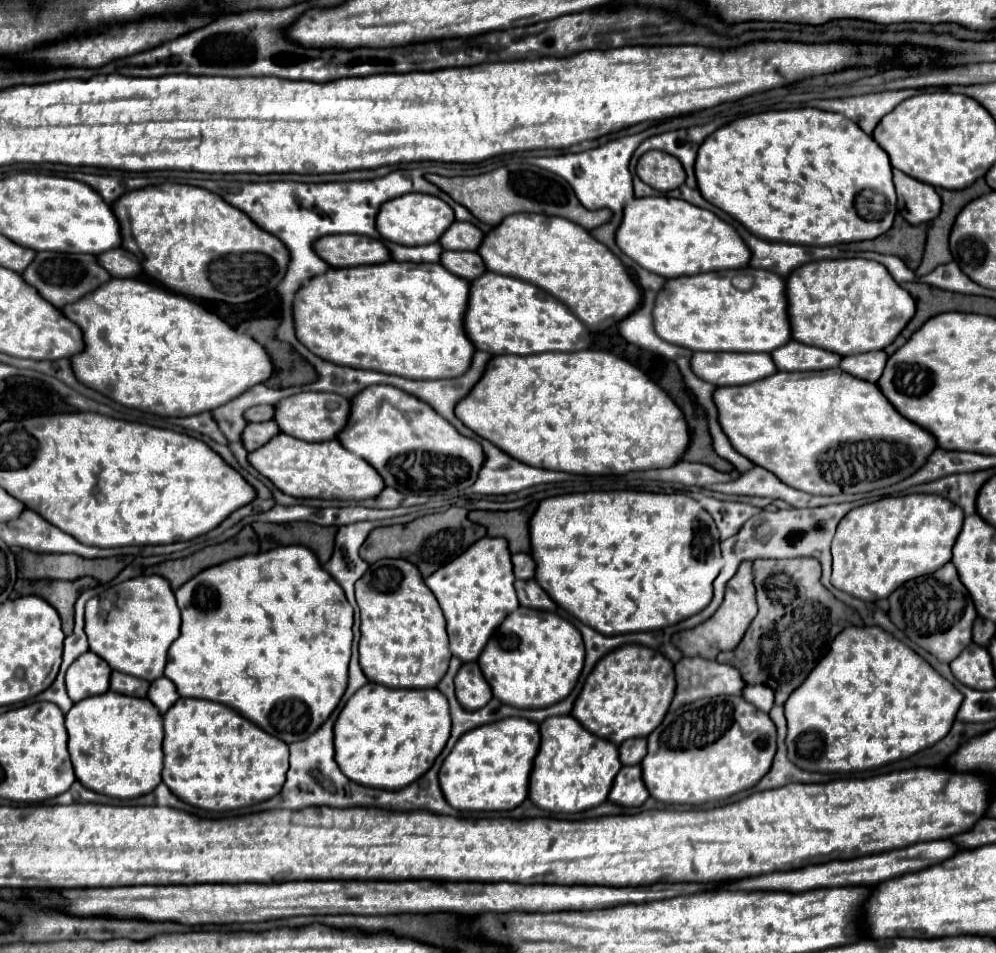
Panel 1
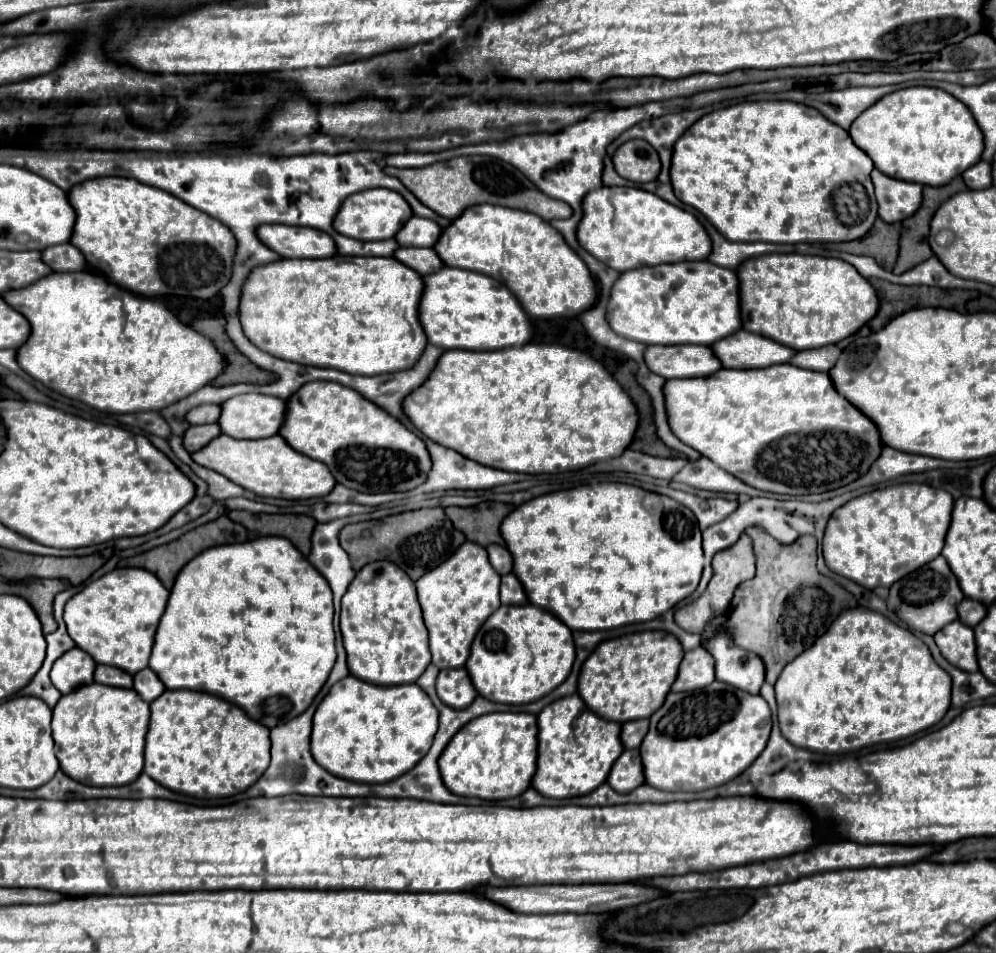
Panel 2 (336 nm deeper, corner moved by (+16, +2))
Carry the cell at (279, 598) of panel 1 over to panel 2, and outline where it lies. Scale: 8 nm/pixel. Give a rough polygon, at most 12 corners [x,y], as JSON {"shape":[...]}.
{"shape":[[284,537],[174,581],[150,657],[268,729],[334,663],[332,589]]}

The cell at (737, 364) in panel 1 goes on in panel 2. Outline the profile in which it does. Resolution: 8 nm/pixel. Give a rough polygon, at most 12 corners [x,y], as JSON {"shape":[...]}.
{"shape":[[650,345],[644,361],[664,379],[722,369],[706,345]]}

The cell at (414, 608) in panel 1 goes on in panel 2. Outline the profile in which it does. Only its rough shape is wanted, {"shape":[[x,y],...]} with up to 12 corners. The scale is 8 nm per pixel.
{"shape":[[362,567],[342,597],[354,677],[416,683],[430,663],[412,579]]}

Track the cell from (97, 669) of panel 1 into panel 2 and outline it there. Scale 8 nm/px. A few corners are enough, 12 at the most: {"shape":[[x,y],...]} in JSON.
{"shape":[[82,649],[66,651],[50,679],[66,695],[94,681],[94,659]]}

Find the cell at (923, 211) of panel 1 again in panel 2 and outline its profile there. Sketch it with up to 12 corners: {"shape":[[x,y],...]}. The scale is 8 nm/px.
{"shape":[[872,171],[878,215],[886,223],[912,217],[922,185]]}

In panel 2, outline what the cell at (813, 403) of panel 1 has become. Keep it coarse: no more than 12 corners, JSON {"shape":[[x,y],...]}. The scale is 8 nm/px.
{"shape":[[828,373],[664,385],[674,435],[744,483],[824,493],[878,427]]}

